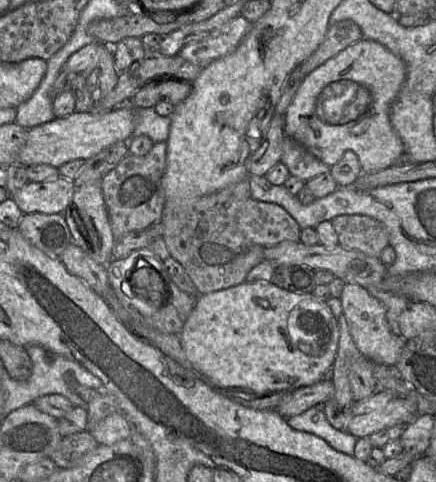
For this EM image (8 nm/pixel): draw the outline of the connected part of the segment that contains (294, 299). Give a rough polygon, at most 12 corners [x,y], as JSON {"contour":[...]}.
{"contour":[[257,280],[197,295],[178,336],[215,388],[328,379],[325,301]]}

